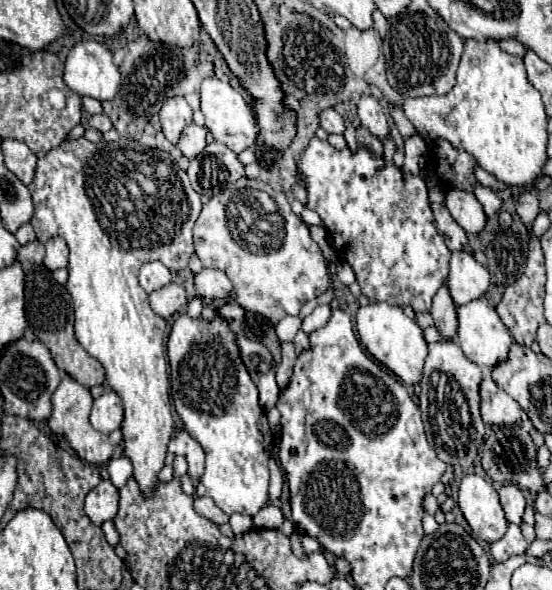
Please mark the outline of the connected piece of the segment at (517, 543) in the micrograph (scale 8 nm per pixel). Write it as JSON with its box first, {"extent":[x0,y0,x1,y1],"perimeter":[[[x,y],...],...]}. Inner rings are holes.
{"extent":[491,525,527,561],"perimeter":[[[509,525],[505,537],[491,543],[491,555],[495,557],[495,561],[505,561],[513,555],[523,555],[525,551],[527,551],[527,541],[523,539],[519,525]]]}

